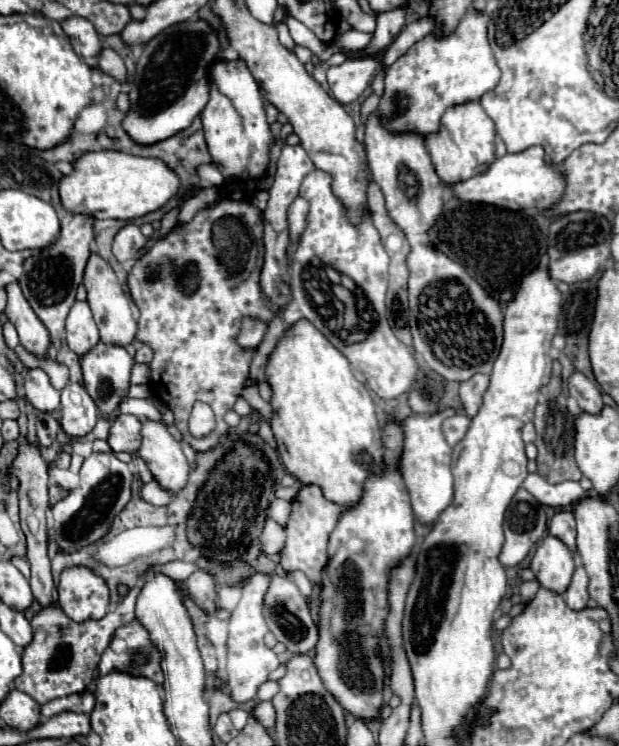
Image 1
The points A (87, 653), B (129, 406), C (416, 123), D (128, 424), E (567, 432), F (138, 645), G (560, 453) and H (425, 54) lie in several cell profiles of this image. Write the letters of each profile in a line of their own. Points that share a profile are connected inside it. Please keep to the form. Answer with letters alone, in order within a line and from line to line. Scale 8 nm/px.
A
B
C H
D
E G
F

